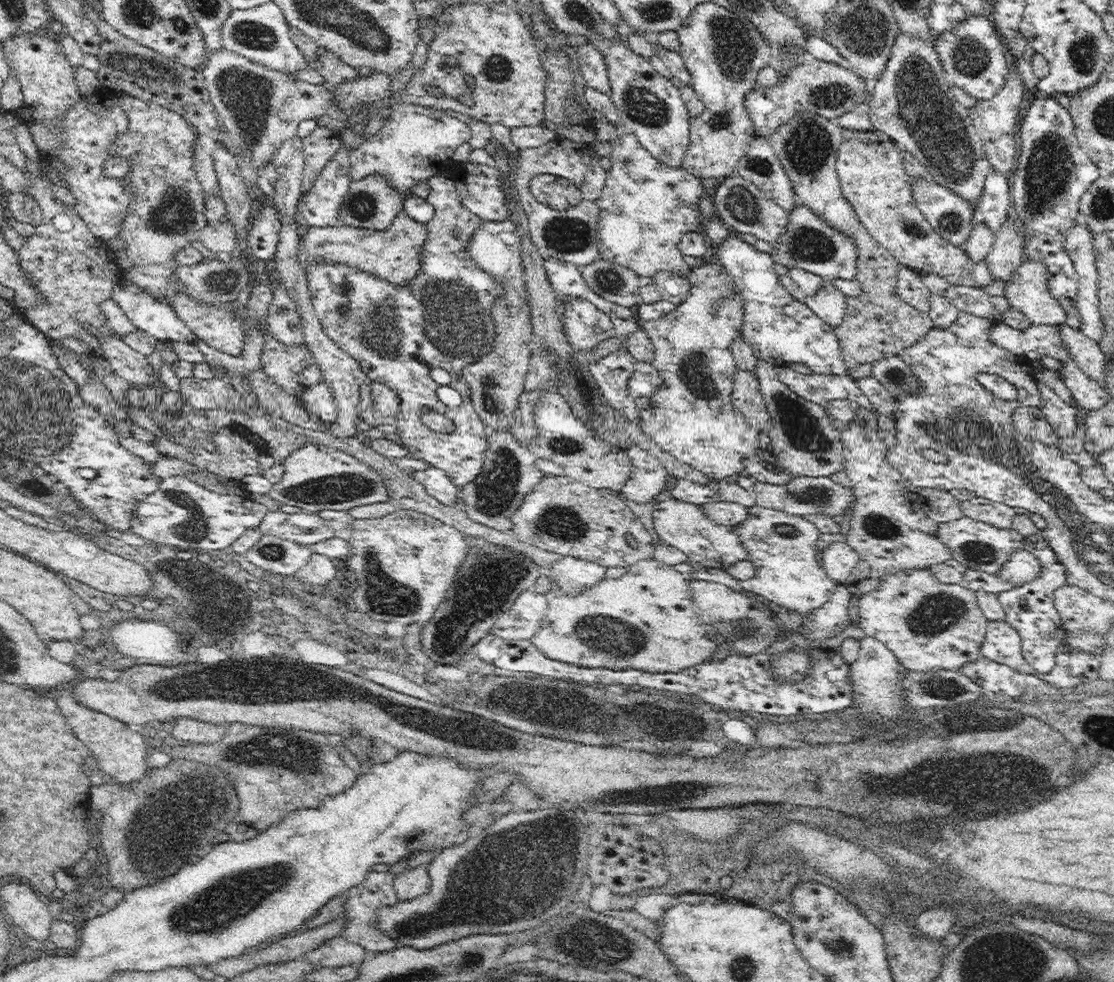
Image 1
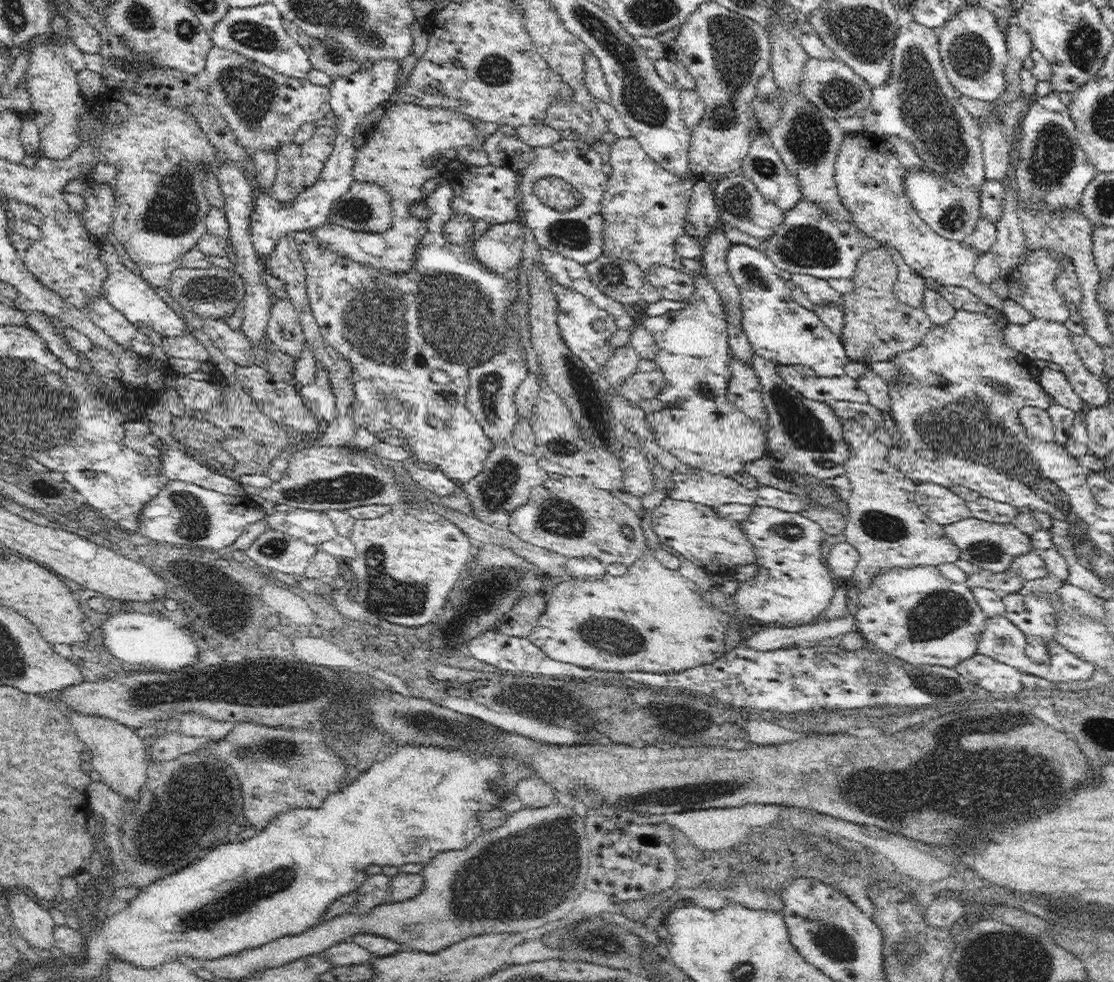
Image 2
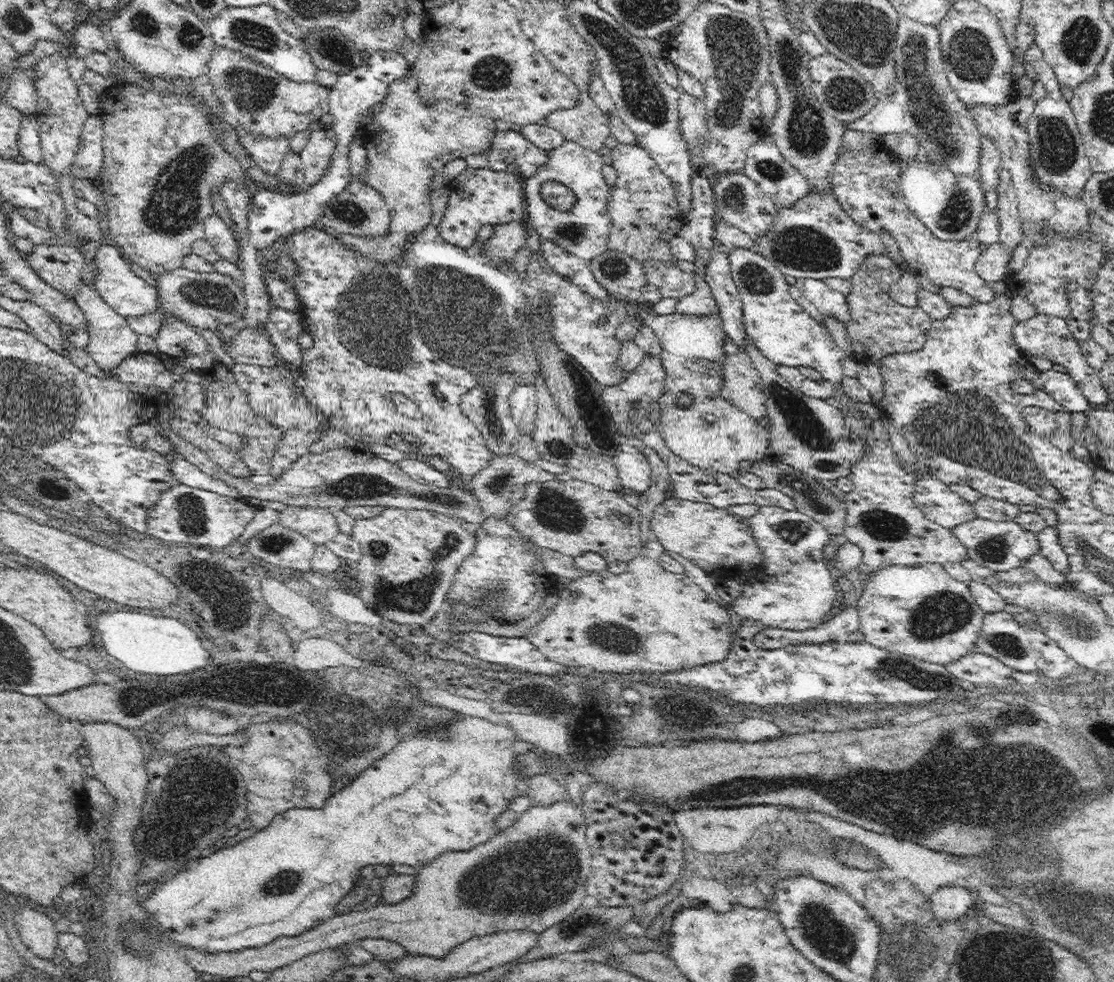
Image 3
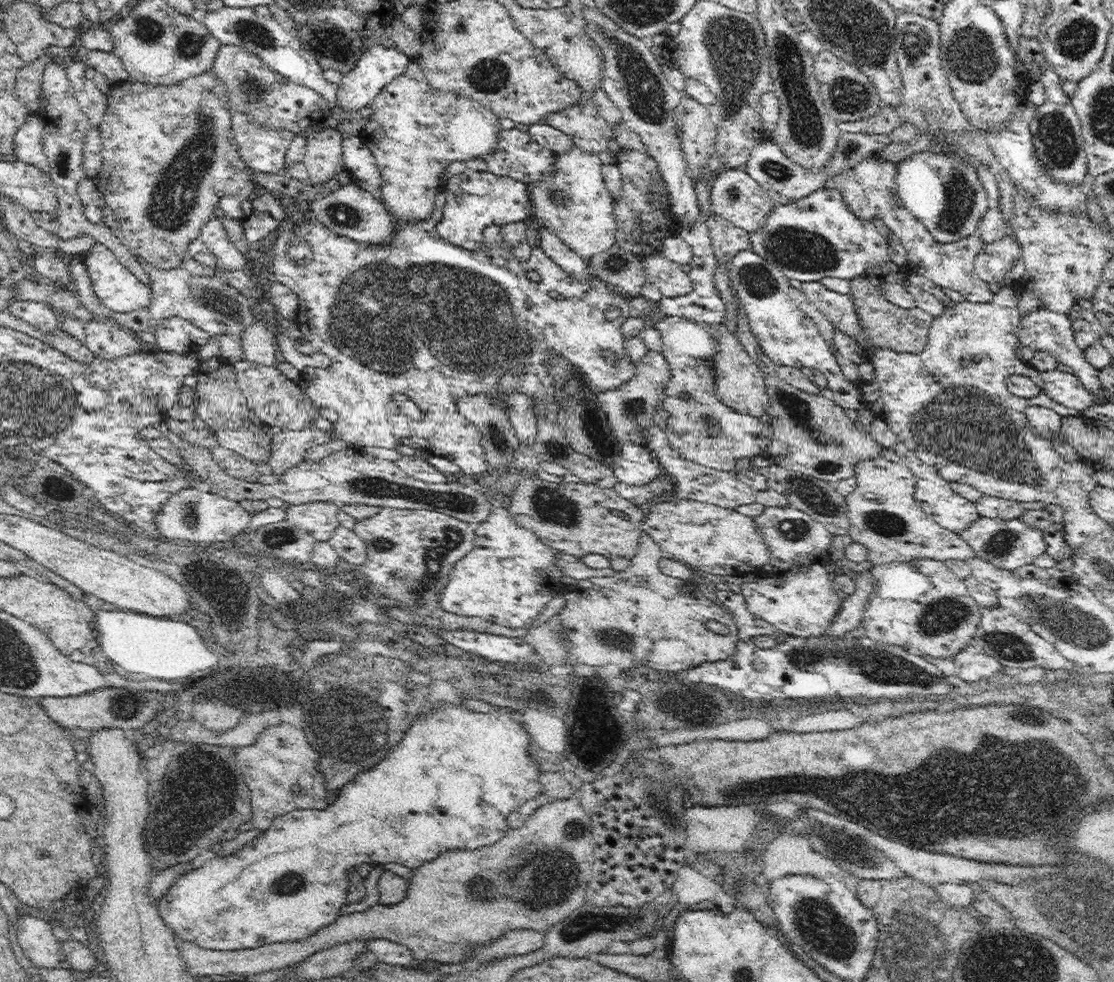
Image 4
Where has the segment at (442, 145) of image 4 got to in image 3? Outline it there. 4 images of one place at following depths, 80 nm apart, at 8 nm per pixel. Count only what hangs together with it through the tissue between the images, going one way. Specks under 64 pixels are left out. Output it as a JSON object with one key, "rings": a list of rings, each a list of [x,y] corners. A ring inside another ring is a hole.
{"rings":[[[410,66],[409,71],[391,82],[386,88],[386,94],[382,98],[380,110],[375,112],[372,124],[368,124],[364,130],[364,146],[370,155],[369,186],[376,190],[389,208],[390,234],[386,236],[358,236],[350,237],[342,235],[345,242],[357,247],[358,252],[372,260],[380,262],[392,262],[404,253],[406,234],[411,231],[420,231],[428,226],[433,216],[434,185],[437,184],[437,176],[453,159],[465,159],[469,155],[486,155],[494,148],[496,140],[496,120],[481,108],[474,108],[468,102],[458,102],[452,98],[426,98],[420,93],[421,81],[416,71]]]}

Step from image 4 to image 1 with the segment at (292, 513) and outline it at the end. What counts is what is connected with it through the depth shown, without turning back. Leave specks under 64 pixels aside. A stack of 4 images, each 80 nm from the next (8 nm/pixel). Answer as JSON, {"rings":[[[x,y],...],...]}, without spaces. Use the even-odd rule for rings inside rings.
{"rings":[[[280,510],[274,512],[267,511],[258,528],[262,535],[272,534],[273,536],[286,538],[286,540],[292,540],[292,542],[311,546],[335,537],[335,531],[332,529],[332,526],[322,518],[320,513],[304,510],[302,512],[294,512],[294,514],[288,514]]]}

